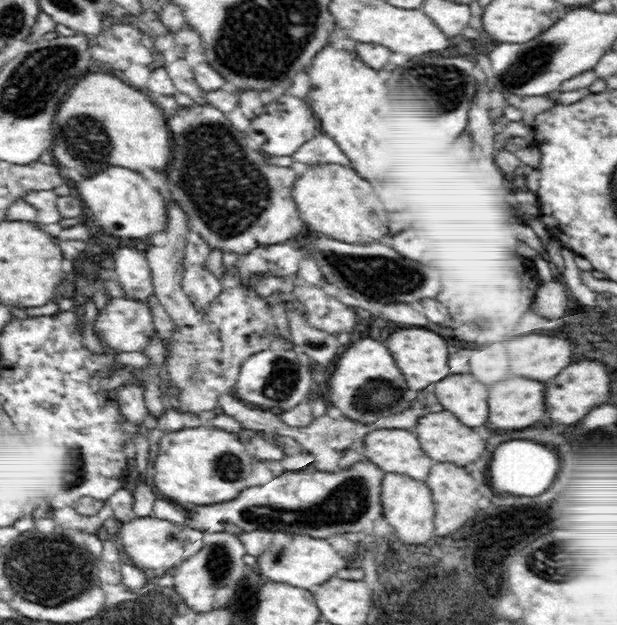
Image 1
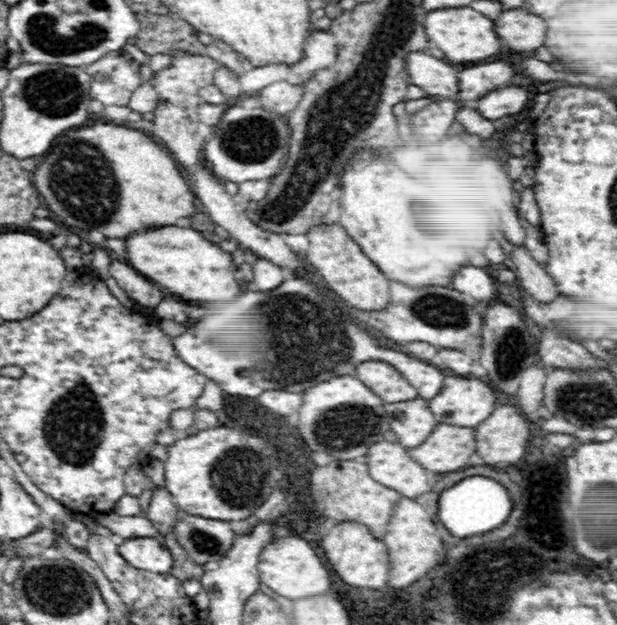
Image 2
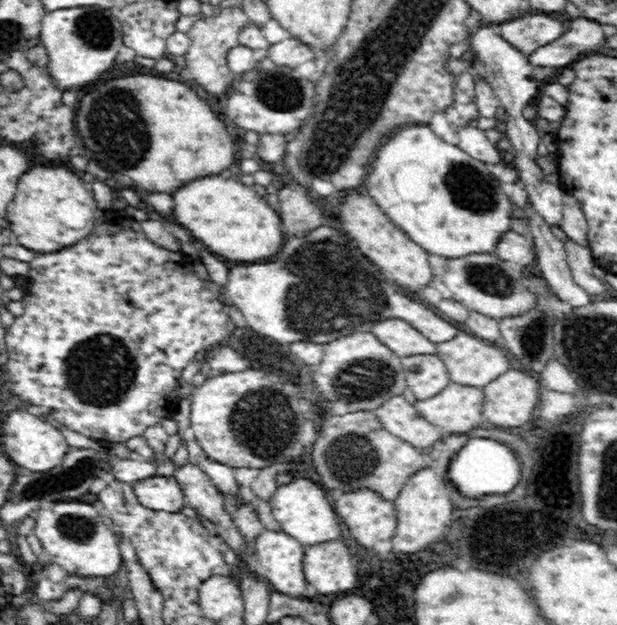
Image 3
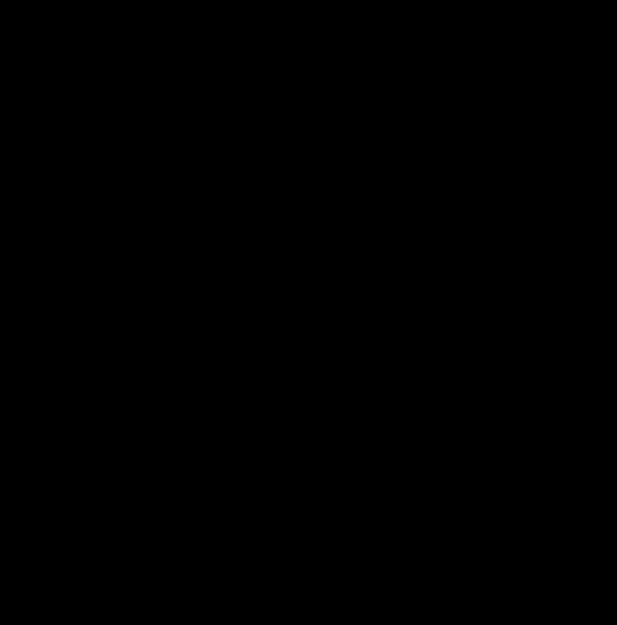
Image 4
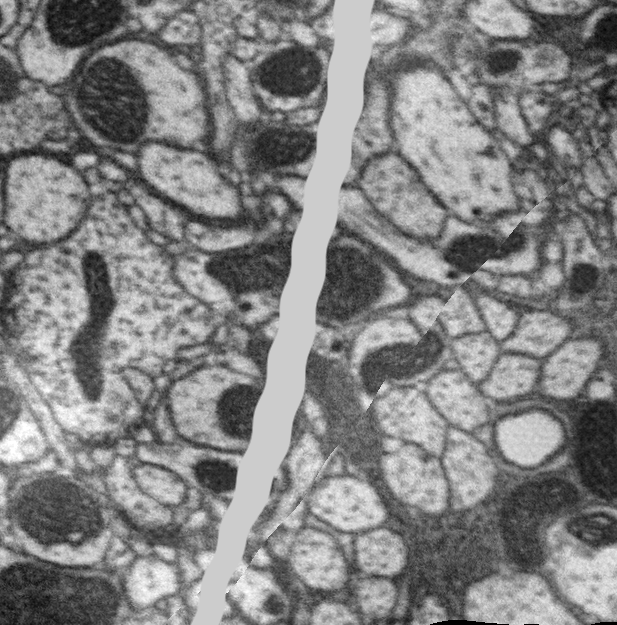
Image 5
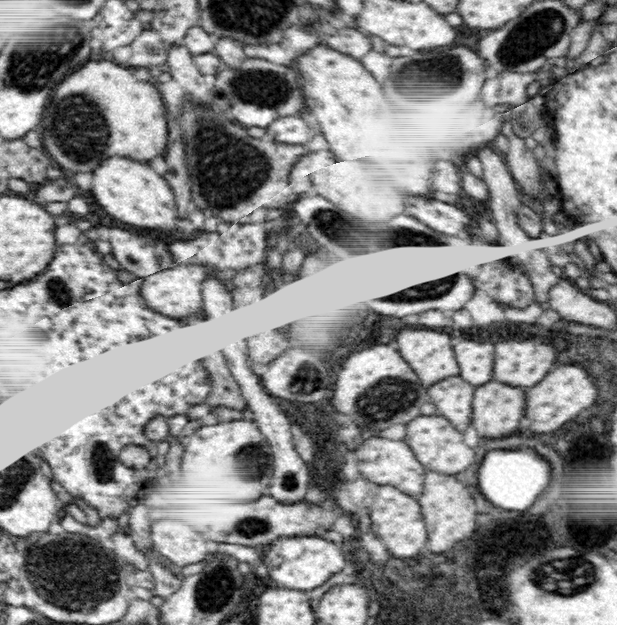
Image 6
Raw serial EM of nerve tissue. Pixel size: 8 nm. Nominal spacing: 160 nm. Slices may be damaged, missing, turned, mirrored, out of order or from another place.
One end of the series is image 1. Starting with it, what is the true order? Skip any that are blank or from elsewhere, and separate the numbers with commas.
1, 6, 5, 2, 3

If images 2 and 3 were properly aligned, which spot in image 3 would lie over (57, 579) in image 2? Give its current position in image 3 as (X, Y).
(78, 525)

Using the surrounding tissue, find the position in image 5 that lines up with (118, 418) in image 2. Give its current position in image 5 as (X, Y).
(131, 338)

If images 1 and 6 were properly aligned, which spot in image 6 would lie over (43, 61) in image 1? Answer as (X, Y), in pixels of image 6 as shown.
(37, 48)

